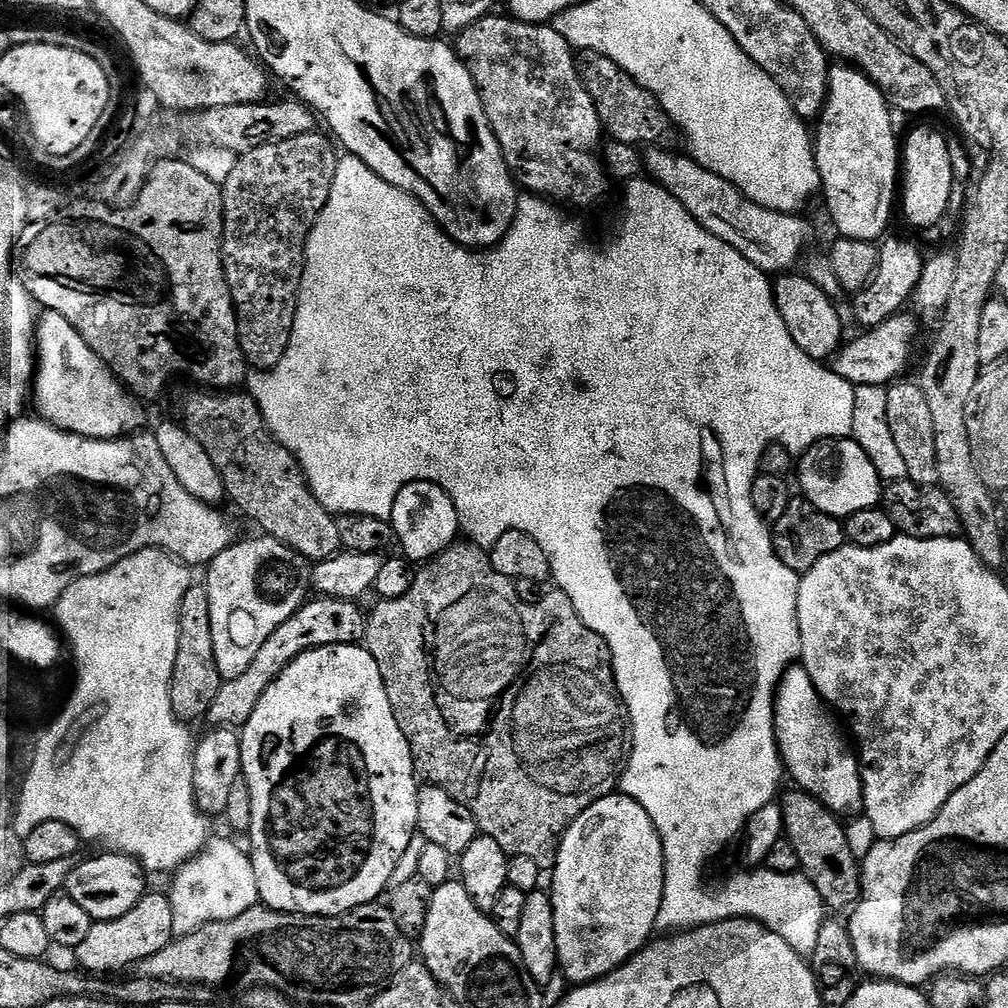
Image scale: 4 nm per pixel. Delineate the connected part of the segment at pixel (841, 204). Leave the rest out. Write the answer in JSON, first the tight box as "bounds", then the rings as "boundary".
{"bounds":[814,62,902,242],"boundary":[[[847,62],[837,65],[829,71],[828,100],[814,128],[822,197],[841,237],[876,242],[889,231],[892,207],[898,204],[902,152],[888,109],[889,97],[859,68]]]}

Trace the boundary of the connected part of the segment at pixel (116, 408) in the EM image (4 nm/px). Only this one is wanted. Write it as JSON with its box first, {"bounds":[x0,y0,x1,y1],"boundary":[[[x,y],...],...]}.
{"bounds":[34,310,148,440],"boundary":[[[47,310],[41,311],[36,321],[34,404],[35,400],[39,419],[91,440],[114,440],[139,433],[147,425],[144,423],[148,416],[139,408],[137,397],[108,369],[106,362],[86,346],[82,334],[78,334],[62,314]]]}

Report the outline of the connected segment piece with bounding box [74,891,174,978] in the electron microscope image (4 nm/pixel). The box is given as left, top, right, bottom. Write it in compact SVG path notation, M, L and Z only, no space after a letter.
M149 891L134 906L134 910L129 910L127 914L122 914L122 918L113 920L97 920L93 923L90 934L86 934L86 939L82 946L74 949L74 956L81 969L85 973L95 974L104 978L107 972L120 972L123 968L138 966L146 958L158 954L167 944L172 943L174 926L171 902L164 892Z

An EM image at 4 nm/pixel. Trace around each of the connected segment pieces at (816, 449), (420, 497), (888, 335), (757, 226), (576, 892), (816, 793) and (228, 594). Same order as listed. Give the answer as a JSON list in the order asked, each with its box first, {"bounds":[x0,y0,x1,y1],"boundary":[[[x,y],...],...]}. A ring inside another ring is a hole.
[{"bounds":[798,438,882,518],"boundary":[[[853,438],[821,440],[798,460],[803,499],[810,501],[822,514],[837,518],[853,516],[858,510],[875,508],[882,500],[882,479],[874,462]]]},{"bounds":[390,480,461,562],"boundary":[[[425,480],[410,482],[400,491],[398,498],[394,498],[390,523],[395,543],[398,548],[400,544],[401,550],[405,552],[401,553],[412,562],[433,560],[439,552],[444,552],[452,544],[457,543],[461,535],[458,510],[450,494],[446,494],[442,486]]]},{"bounds":[831,315,917,386],"boundary":[[[894,315],[876,328],[861,331],[857,340],[849,339],[831,361],[832,371],[846,378],[846,382],[860,386],[888,386],[899,381],[908,368],[908,355],[916,340],[917,317],[904,315]]]},{"bounds":[642,146,812,274],"boundary":[[[664,146],[649,147],[642,156],[643,171],[657,184],[661,184],[671,196],[678,198],[678,202],[682,202],[682,206],[686,206],[688,213],[702,227],[710,230],[710,234],[725,240],[730,246],[734,246],[734,250],[738,250],[738,254],[745,256],[751,264],[758,266],[764,272],[788,274],[795,269],[792,267],[799,262],[800,255],[802,255],[802,260],[805,255],[804,247],[812,240],[812,228],[803,220],[803,215],[791,212],[775,212],[766,206],[758,206],[758,202],[746,198],[746,194],[742,194],[742,190],[738,190],[738,186],[734,186],[730,182],[726,182],[726,178],[706,170],[697,160],[693,160],[691,155],[679,156],[678,153],[667,152],[666,149],[667,147]]]},{"bounds":[550,794,664,985],"boundary":[[[613,794],[604,796],[598,802],[594,802],[594,806],[587,808],[564,832],[564,836],[560,840],[560,849],[556,855],[556,867],[551,869],[550,876],[552,876],[550,897],[553,908],[558,968],[562,976],[564,972],[565,978],[570,982],[569,985],[589,984],[591,980],[600,980],[603,976],[609,976],[615,968],[623,966],[631,956],[635,956],[653,939],[654,933],[657,931],[656,919],[658,918],[658,910],[662,906],[662,894],[664,893],[664,851],[654,822],[646,814],[646,810],[642,810],[642,806],[638,806],[636,800],[631,800],[629,796],[623,794]]]},{"bounds":[776,666,864,818],"boundary":[[[802,666],[787,668],[776,690],[776,744],[780,747],[783,767],[787,775],[789,772],[796,779],[795,787],[799,791],[808,792],[841,818],[863,813],[864,795],[857,753],[842,731],[841,721],[820,699],[814,682],[810,682],[810,674]]]},{"bounds":[206,534,312,681],"boundary":[[[256,534],[253,540],[234,542],[218,558],[207,565],[208,581],[206,587],[210,598],[210,630],[214,634],[214,662],[218,662],[221,681],[233,680],[250,667],[254,654],[262,650],[262,642],[289,620],[310,596],[312,574],[309,561],[300,556],[290,546],[278,542],[273,536]]]}]

